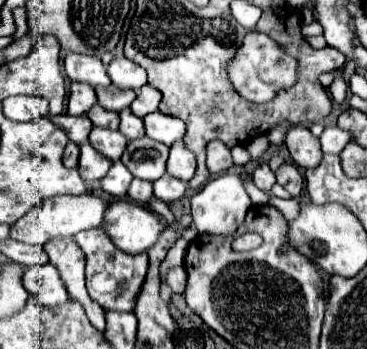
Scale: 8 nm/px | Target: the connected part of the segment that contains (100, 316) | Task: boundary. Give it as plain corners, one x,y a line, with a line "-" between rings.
54,239
54,241
48,241
44,245
48,257
50,257
50,263
60,271
60,277
64,281
64,287
68,289
70,293
70,299
72,301
78,301
90,323
100,331
104,333
104,325
106,325
106,311
88,295
86,291
86,285
84,285
84,253
82,249
72,241
72,239

